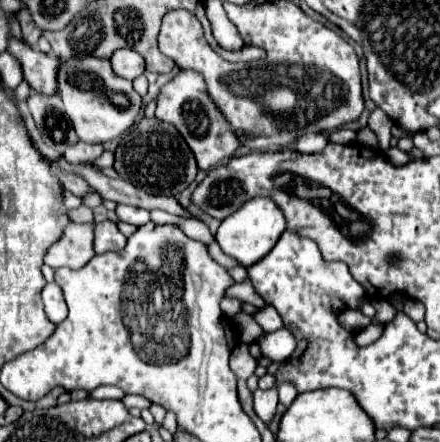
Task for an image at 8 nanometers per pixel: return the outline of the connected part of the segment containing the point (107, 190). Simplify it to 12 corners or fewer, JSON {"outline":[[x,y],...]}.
{"outline":[[57,164],[83,176],[105,200],[187,216],[171,196],[153,196],[95,166]]}

